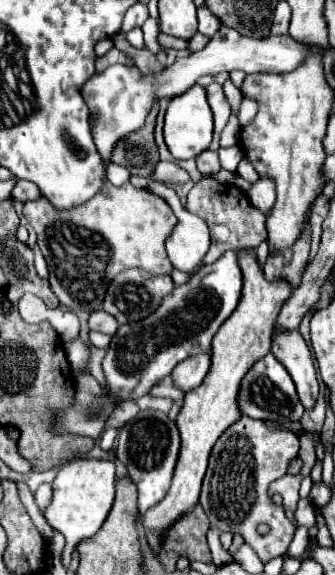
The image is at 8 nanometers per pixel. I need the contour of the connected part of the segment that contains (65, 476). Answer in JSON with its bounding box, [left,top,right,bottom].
[45,458,115,558]

